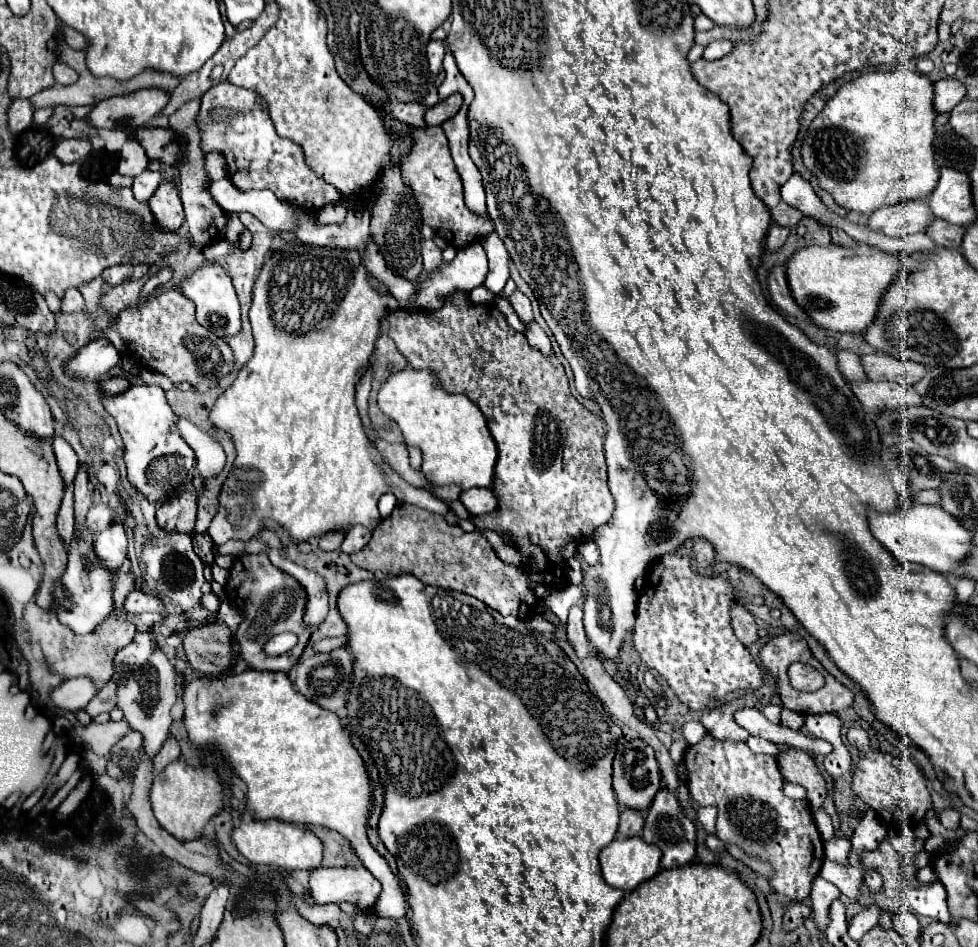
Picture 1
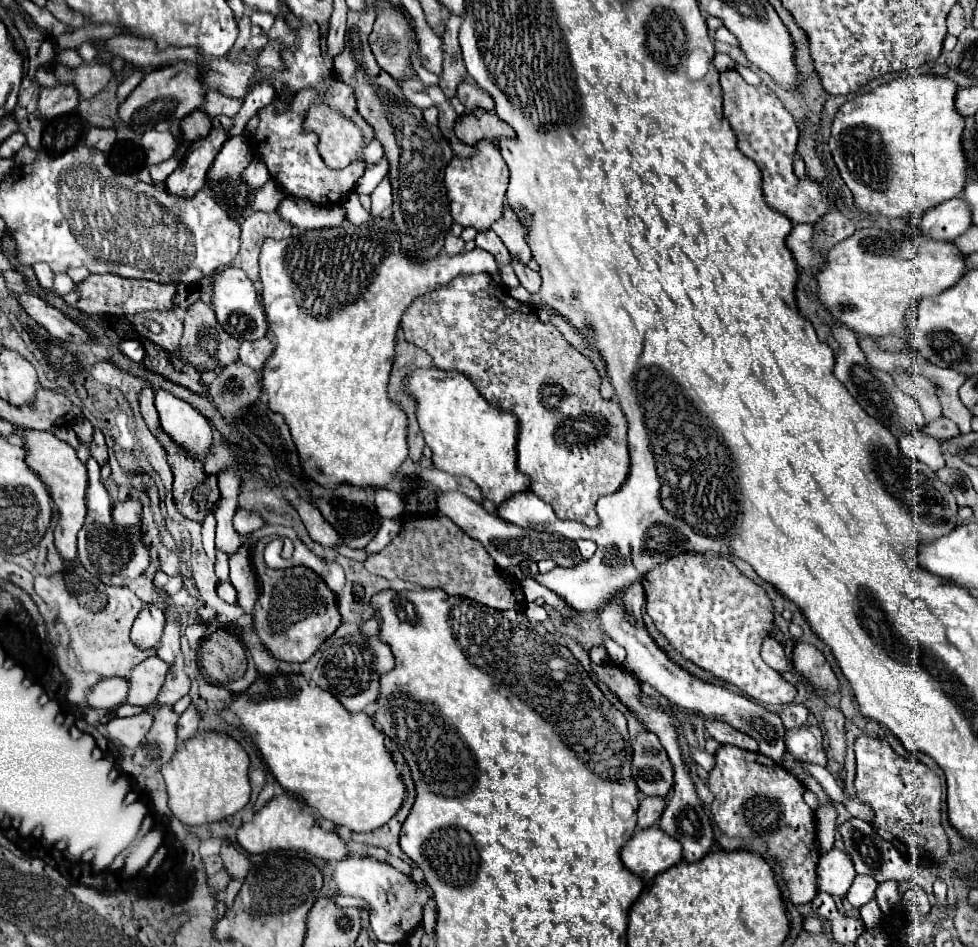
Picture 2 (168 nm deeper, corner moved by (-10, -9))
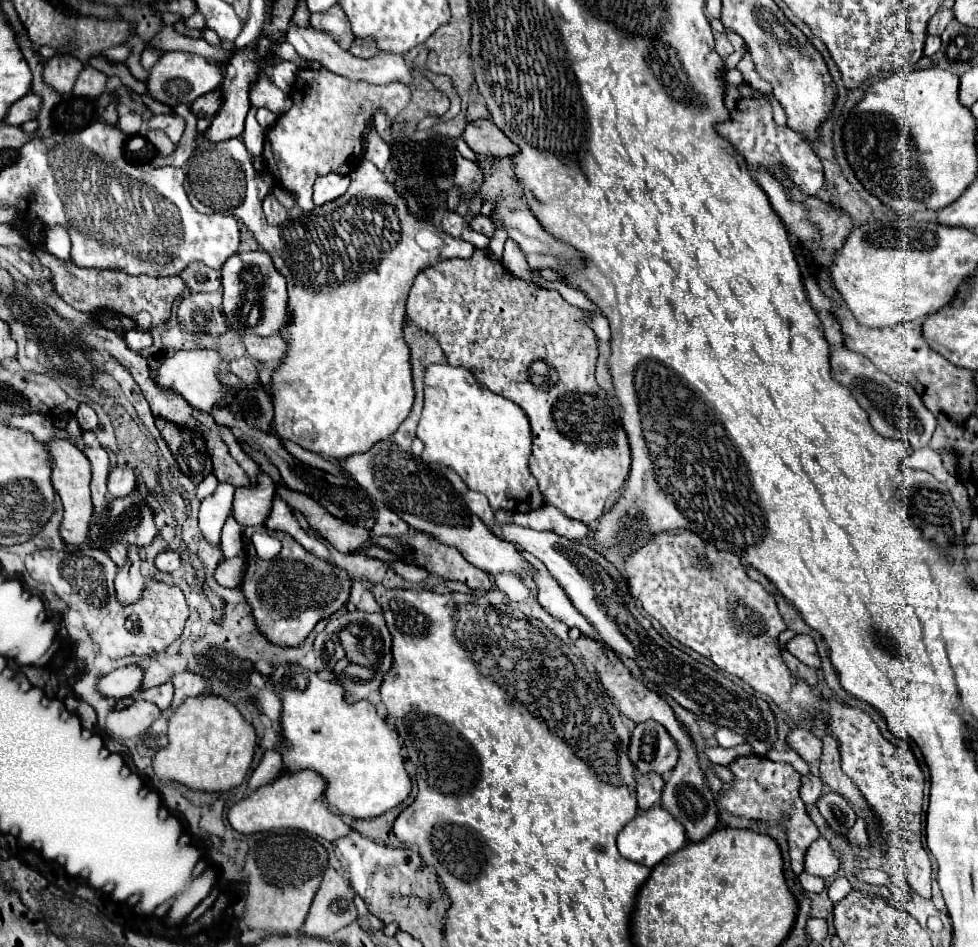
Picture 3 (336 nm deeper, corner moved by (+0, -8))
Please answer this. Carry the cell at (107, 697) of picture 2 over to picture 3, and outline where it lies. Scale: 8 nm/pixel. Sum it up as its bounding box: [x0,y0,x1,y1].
[98,665,144,699]

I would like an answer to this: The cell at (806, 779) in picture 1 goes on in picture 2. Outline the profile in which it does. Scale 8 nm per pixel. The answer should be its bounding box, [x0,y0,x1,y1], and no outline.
[786,726,826,766]

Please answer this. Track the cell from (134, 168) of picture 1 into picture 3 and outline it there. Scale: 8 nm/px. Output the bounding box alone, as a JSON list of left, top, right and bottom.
[148,113,186,145]

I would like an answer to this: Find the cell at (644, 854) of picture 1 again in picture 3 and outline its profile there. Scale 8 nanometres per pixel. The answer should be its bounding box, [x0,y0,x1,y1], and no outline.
[618,805,686,869]

